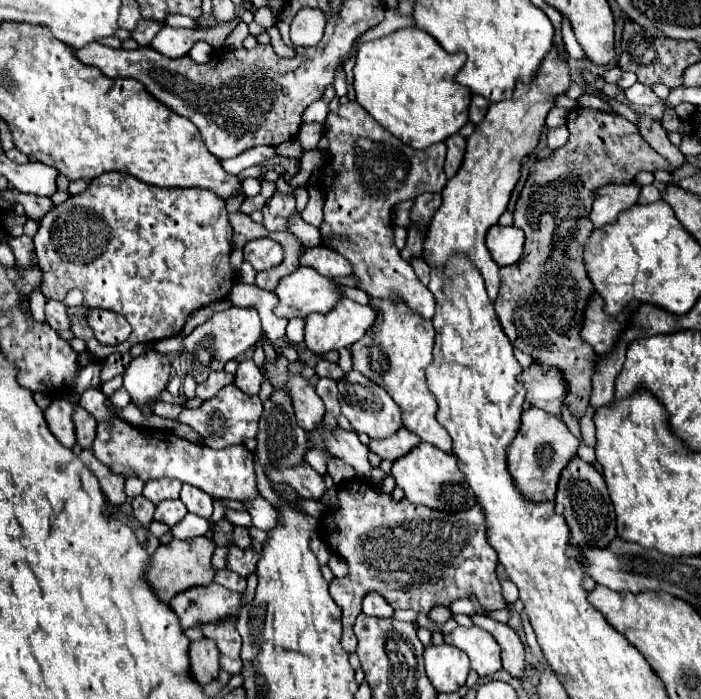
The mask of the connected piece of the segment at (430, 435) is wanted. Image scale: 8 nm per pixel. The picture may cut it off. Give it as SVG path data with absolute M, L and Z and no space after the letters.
M372 298L370 304L384 314L384 322L374 334L366 334L350 348L354 368L374 380L380 388L388 390L390 398L402 410L402 424L406 430L452 454L450 434L436 422L436 400L426 386L426 368L432 364L434 348L432 322L408 314L408 310L400 310L400 306L388 306L388 302L380 302L378 298Z

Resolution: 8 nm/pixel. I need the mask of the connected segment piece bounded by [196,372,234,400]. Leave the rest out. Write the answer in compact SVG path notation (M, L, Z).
M212 372L204 382L200 382L196 386L196 398L200 400L208 400L212 396L218 394L220 388L224 388L226 384L234 382L234 376L232 374L226 374L226 372Z

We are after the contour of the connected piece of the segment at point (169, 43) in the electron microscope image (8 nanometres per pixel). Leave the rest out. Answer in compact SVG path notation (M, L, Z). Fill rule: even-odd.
M246 10L246 12L242 12L240 18L234 20L234 24L230 24L230 28L228 28L228 26L214 26L214 28L208 28L208 30L204 30L204 28L188 30L188 28L170 28L170 26L164 26L164 28L156 34L156 38L152 40L150 46L152 46L156 52L160 52L162 56L168 56L168 58L186 56L186 54L190 52L190 48L192 48L198 40L206 40L206 42L212 44L214 48L216 48L216 46L222 48L226 36L234 30L234 26L236 26L240 20L244 20L246 24L250 24L252 18L254 18L254 14L252 14L250 10ZM216 32L218 32L218 42L216 42L216 38L214 38Z

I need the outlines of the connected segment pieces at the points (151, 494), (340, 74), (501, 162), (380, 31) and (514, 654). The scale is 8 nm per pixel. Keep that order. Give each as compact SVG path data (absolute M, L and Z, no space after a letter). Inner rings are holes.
M156 480L156 482L146 482L144 486L144 496L152 504L160 504L162 500L172 500L178 498L182 484L176 480Z
M338 68L335 74L335 80L334 80L334 88L335 93L338 98L341 98L345 95L347 95L347 84L346 84L346 75L343 70L343 68Z
M552 48L552 54L548 54L544 66L540 68L540 74L536 76L538 78L536 82L532 82L532 86L524 86L522 82L518 82L510 100L490 104L484 120L468 138L460 170L454 178L448 180L442 190L442 206L430 220L424 240L422 258L430 268L442 268L454 254L466 254L484 276L486 290L492 302L496 300L500 288L500 268L486 248L486 232L506 210L510 194L520 178L520 160L536 148L546 114L554 106L554 96L566 94L570 84L568 64L558 60L556 48Z
M386 10L386 18L372 30L368 30L368 34L364 34L364 38L356 40L351 53L355 53L358 44L366 42L366 40L374 40L374 38L380 38L380 36L386 36L386 34L392 34L394 30L398 28L406 28L406 26L412 26L414 24L414 18L412 16L404 16L400 14L400 10Z
M474 614L470 618L476 626L484 628L486 632L490 632L496 638L496 642L502 648L502 666L504 666L504 670L508 670L514 678L520 678L522 670L524 670L524 644L520 642L518 634L508 624L502 624L494 618L488 618L488 616Z

